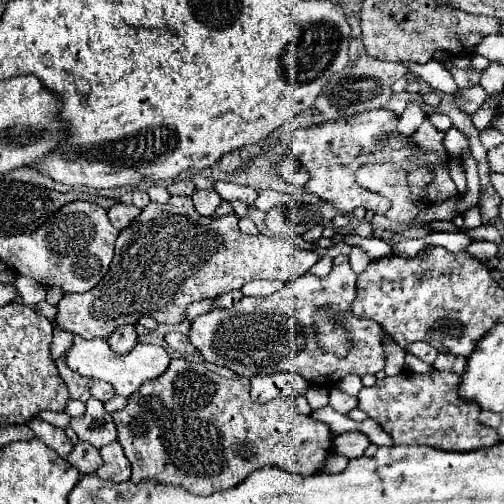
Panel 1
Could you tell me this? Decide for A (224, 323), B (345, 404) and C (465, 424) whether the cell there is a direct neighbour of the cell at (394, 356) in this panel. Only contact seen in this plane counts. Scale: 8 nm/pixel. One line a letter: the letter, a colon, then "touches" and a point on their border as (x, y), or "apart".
A: touches (384, 350)
B: apart
C: touches (395, 374)

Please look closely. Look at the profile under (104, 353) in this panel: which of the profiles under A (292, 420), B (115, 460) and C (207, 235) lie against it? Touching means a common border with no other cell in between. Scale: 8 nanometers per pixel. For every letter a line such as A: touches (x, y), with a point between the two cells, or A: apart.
A: touches (151, 379)
B: apart
C: touches (90, 339)

